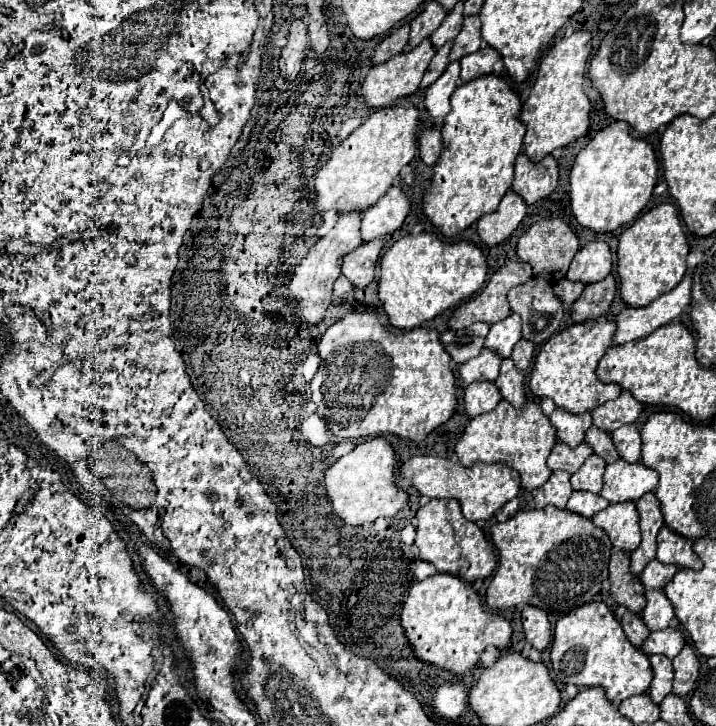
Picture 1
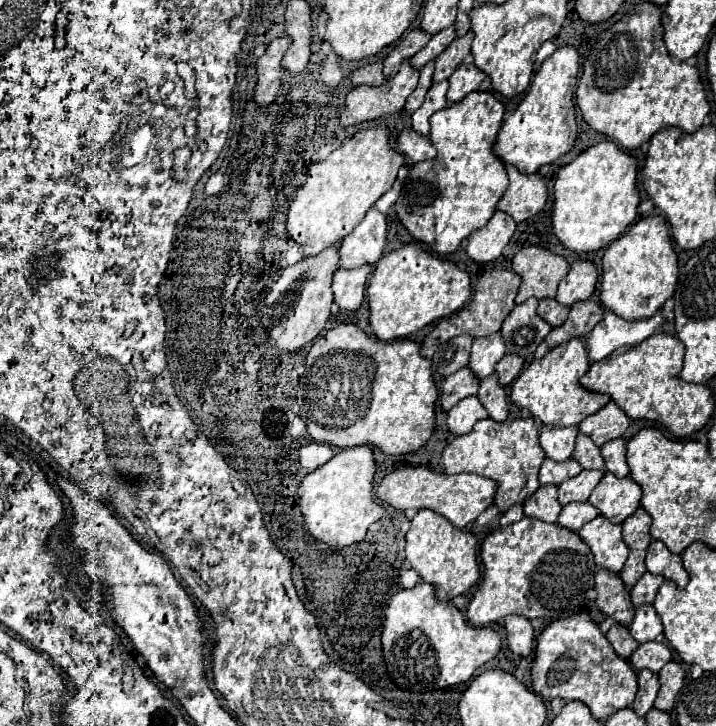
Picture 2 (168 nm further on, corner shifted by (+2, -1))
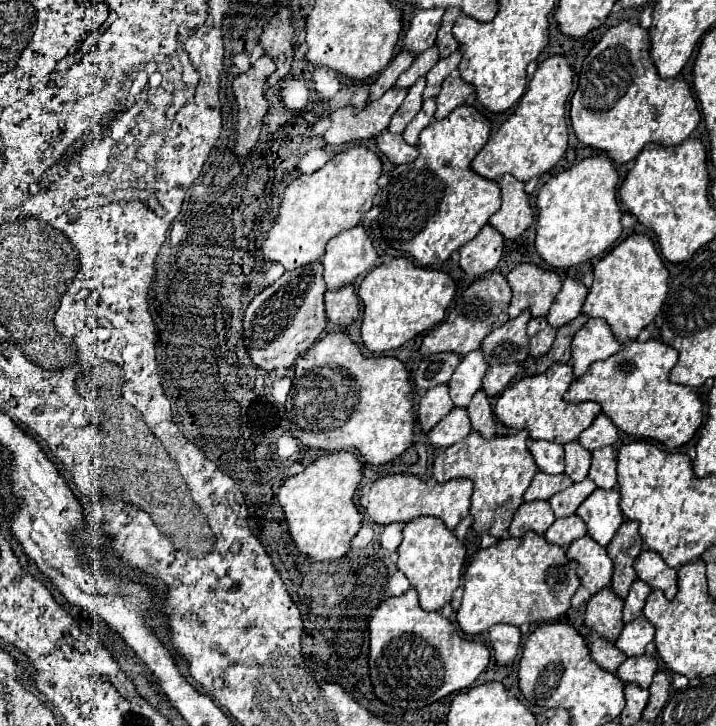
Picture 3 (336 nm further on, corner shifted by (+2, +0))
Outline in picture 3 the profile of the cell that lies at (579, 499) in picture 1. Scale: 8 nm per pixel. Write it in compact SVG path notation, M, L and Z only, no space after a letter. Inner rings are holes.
M572 515L572 517L564 517L564 519L556 519L554 525L544 533L544 537L560 547L568 547L572 541L580 539L586 535L586 527L584 521L580 521L580 517Z

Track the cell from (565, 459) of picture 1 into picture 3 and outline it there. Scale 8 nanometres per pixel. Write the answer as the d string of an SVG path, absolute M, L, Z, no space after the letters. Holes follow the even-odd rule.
M538 471L530 483L530 487L524 493L524 503L530 501L548 501L554 493L564 491L566 487L570 487L572 481L560 473L560 475L546 475L542 471Z

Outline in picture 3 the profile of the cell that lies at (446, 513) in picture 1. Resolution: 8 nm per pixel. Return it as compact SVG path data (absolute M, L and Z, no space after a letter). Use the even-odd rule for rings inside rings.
M420 517L404 525L402 543L398 547L398 569L408 577L410 585L418 591L420 607L424 611L438 611L442 605L450 603L452 593L460 587L462 581L462 565L464 565L466 549L456 539L452 531L444 527L444 523L436 517Z

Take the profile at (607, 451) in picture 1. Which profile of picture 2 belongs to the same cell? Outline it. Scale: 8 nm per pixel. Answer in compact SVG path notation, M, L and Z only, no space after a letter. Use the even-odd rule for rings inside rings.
M578 434L576 438L576 448L574 448L574 454L572 454L580 464L582 468L586 470L592 470L592 468L598 468L598 470L604 470L604 458L600 454L600 448L586 438L586 434Z

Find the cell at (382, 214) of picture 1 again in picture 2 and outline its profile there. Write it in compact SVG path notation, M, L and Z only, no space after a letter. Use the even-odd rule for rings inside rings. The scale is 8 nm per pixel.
M370 208L364 220L346 238L340 240L340 268L374 264L382 256L386 234L386 214Z

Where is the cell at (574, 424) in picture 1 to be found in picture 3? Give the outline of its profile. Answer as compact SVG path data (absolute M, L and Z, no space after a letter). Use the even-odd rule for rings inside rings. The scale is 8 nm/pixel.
M530 441L528 445L538 471L548 475L558 475L564 471L564 449L550 441Z

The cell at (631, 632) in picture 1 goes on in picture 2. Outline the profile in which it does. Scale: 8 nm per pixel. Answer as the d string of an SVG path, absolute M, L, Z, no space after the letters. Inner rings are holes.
M614 624L614 626L608 630L606 638L608 638L610 644L614 646L614 650L616 650L620 656L624 656L624 658L630 658L630 654L638 648L638 642L632 638L630 630L628 630L626 626L620 626L620 624Z

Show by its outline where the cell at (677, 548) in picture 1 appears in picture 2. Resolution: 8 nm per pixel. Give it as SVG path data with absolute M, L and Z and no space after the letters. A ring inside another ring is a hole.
M654 540L648 546L648 554L646 554L646 568L652 574L660 574L668 580L674 580L680 588L686 586L688 582L688 572L682 566L682 556L680 554L672 554L670 550L666 550L666 546L658 540Z

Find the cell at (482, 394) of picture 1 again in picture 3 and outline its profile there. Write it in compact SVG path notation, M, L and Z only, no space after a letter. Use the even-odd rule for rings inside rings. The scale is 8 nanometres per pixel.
M452 409L452 411L428 433L428 443L430 443L434 449L450 447L450 445L462 441L468 433L470 433L468 411L466 411L466 409Z

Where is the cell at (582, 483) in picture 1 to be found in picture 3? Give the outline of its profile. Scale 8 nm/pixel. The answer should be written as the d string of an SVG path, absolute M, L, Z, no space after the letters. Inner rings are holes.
M584 479L580 483L574 483L572 487L556 493L554 497L550 497L550 507L554 511L556 517L568 517L574 515L576 509L580 507L580 503L596 489L596 485L590 479Z

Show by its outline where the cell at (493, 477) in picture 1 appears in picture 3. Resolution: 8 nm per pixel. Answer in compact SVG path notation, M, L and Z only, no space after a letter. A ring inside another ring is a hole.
M388 475L388 477L376 479L370 491L362 495L358 501L366 509L368 517L378 525L388 525L396 521L408 523L416 517L430 515L430 517L442 519L444 525L452 531L468 515L470 497L472 497L472 481L468 479L454 479L440 485L440 483L426 483L412 475Z

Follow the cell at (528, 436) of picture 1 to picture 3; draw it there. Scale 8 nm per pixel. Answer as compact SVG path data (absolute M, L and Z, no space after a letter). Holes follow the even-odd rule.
M524 431L492 439L484 439L478 433L470 433L464 439L462 447L460 443L456 443L444 449L434 459L432 477L436 483L446 483L452 479L470 479L474 483L470 505L472 531L478 537L492 535L494 539L502 539L512 523L516 509L522 505L524 491L528 489L536 471L536 463L528 451L528 435L524 435Z

